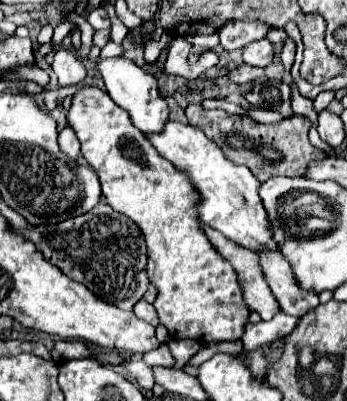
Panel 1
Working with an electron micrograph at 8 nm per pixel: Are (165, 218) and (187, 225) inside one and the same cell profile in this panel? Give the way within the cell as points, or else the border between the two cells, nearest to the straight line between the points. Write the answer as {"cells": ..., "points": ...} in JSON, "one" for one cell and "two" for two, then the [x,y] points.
{"cells":"one","points":[[176,220]]}

